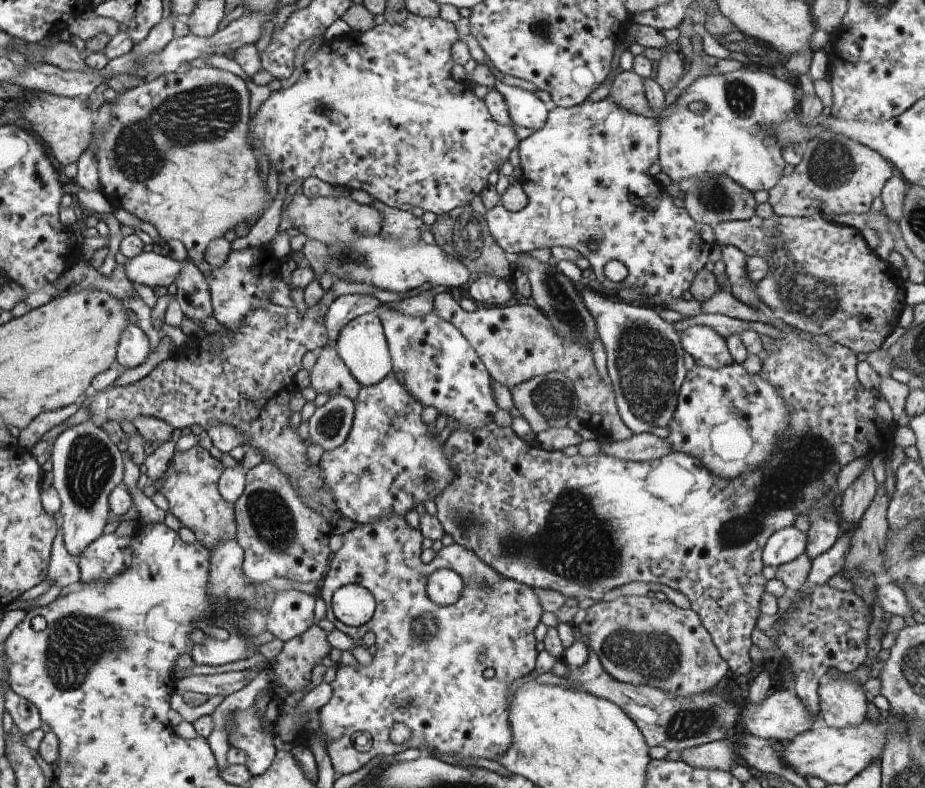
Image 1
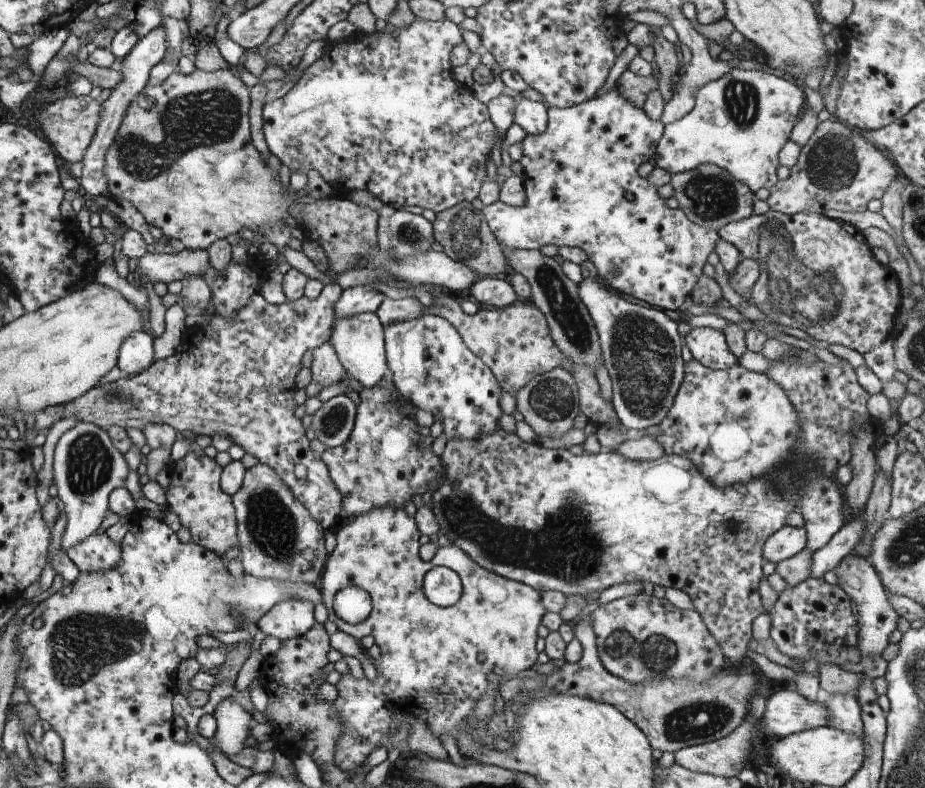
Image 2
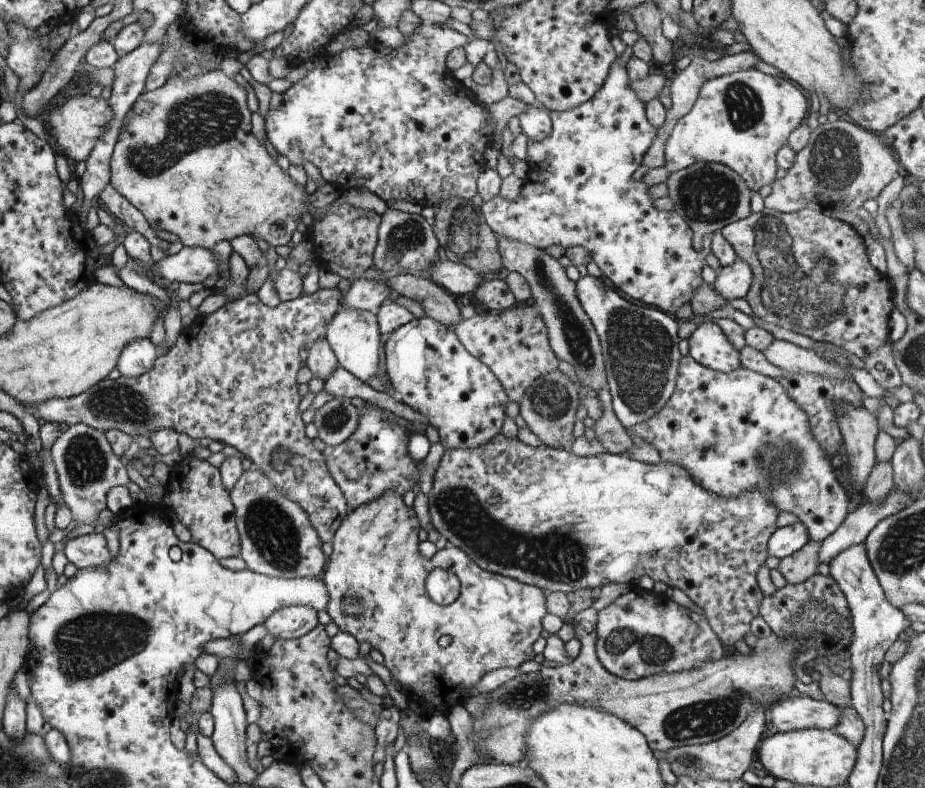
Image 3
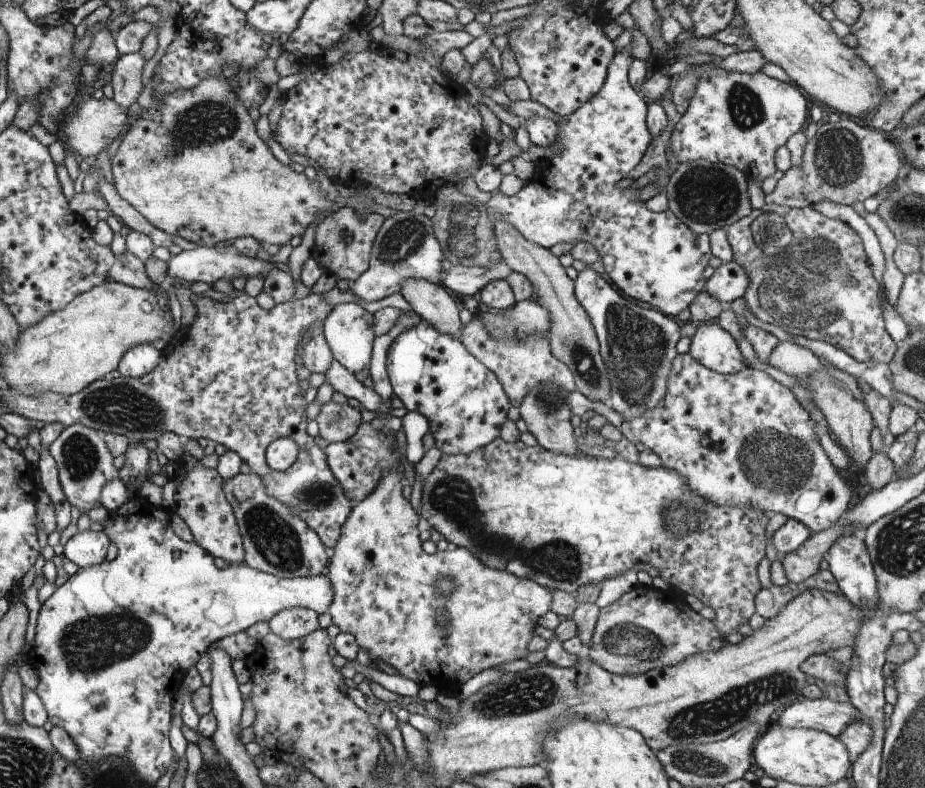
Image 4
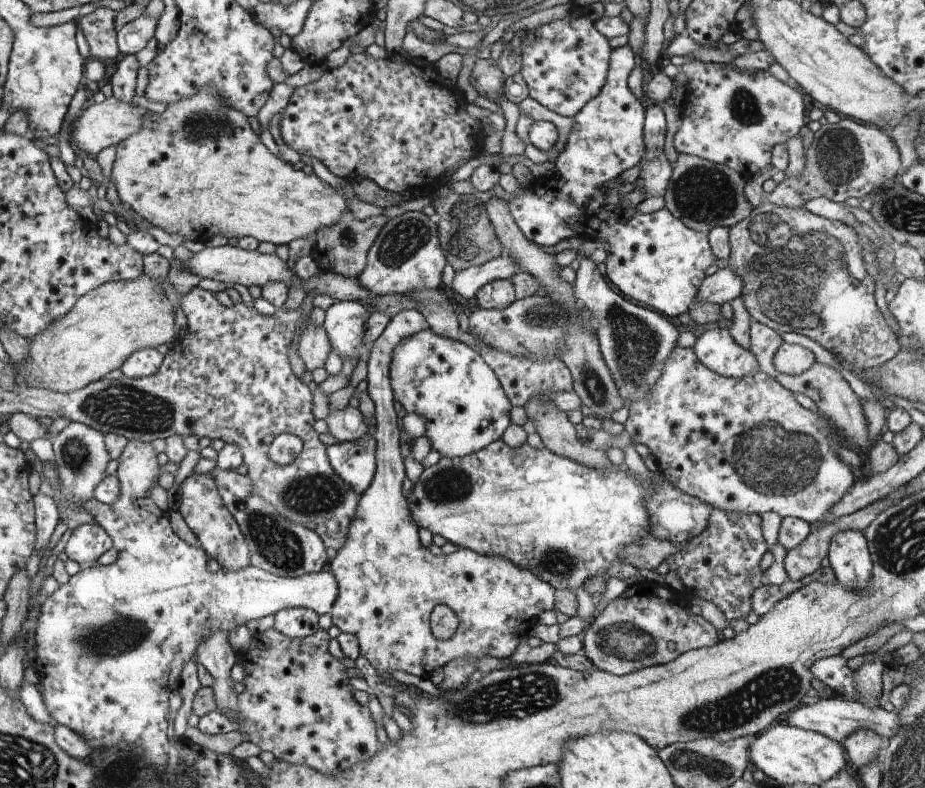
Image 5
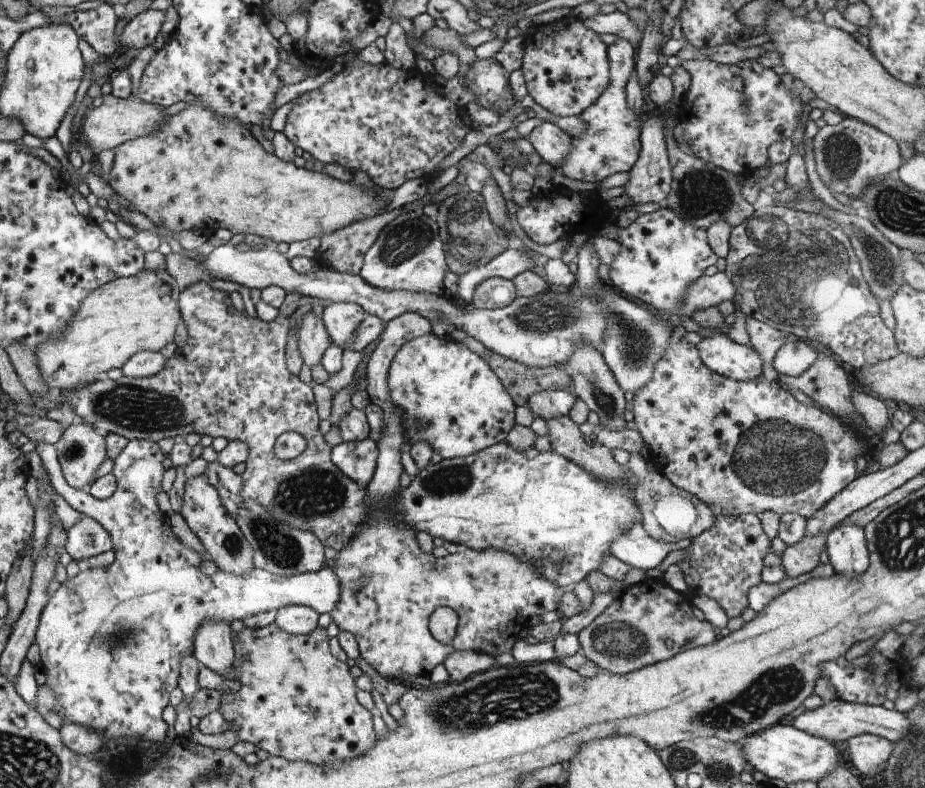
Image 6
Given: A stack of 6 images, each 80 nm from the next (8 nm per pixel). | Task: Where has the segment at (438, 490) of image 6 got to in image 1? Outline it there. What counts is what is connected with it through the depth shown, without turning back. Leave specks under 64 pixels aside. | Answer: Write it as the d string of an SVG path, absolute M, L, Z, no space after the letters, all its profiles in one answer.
M795 329L794 332L782 332L783 338L775 340L775 349L762 355L763 367L759 375L780 393L790 412L793 413L793 417L783 435L776 440L773 455L755 471L737 476L732 480L721 479L704 468L698 459L676 451L651 461L625 461L602 452L589 457L580 454L567 456L563 451L547 451L542 447L533 448L528 444L528 441L520 439L511 427L501 427L492 421L479 429L471 429L470 427L458 429L450 433L449 438L443 444L444 454L450 459L451 467L455 470L455 477L434 499L439 523L444 532L452 536L456 544L471 550L482 562L488 564L502 577L527 584L533 589L552 589L561 592L568 600L578 601L588 597L600 601L610 590L635 580L646 582L646 584L650 584L650 582L666 584L666 586L682 592L690 601L691 609L700 617L702 626L710 633L720 656L729 666L730 673L748 680L756 671L748 652L752 646L750 634L756 627L756 620L761 616L760 596L765 591L767 581L761 574L765 564L760 553L766 541L771 534L774 534L774 531L792 526L797 516L807 516L813 504L822 499L826 492L836 490L837 476L843 466L864 456L866 452L878 445L878 440L881 442L893 434L889 424L874 410L873 404L876 400L874 394L876 392L864 388L862 383L857 380L857 353L844 345L835 343L828 336L814 336L814 340L819 343L812 344L804 338L804 335L800 336L799 331Z

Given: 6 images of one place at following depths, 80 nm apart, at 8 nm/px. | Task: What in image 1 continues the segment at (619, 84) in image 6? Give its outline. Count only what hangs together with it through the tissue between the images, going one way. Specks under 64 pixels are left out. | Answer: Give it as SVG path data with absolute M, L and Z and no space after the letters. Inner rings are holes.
M606 98L598 102L584 101L581 105L573 107L555 107L550 110L547 116L545 125L535 131L531 136L522 140L519 145L520 164L522 169L522 175L520 182L524 192L527 194L527 205L519 211L509 211L504 208L503 204L496 205L490 210L486 210L484 215L488 230L492 233L492 236L496 239L496 242L502 247L505 252L515 252L519 254L526 254L536 249L554 247L570 247L576 249L582 257L587 258L590 263L590 268L594 272L594 278L606 286L606 288L614 288L613 292L620 291L620 288L632 289L638 288L639 292L644 297L650 297L650 300L658 300L661 306L665 306L665 302L672 302L676 299L680 299L680 296L690 289L693 283L694 277L704 269L704 264L707 262L709 250L717 244L716 238L714 238L714 232L710 227L700 232L698 223L688 214L688 211L684 208L678 208L674 206L673 198L662 190L662 186L652 176L647 174L648 168L656 163L659 157L659 120L658 118L652 118L642 116L625 108L619 107L612 99ZM610 260L619 260L626 266L628 274L622 282L612 282L604 276L604 266L606 262Z

